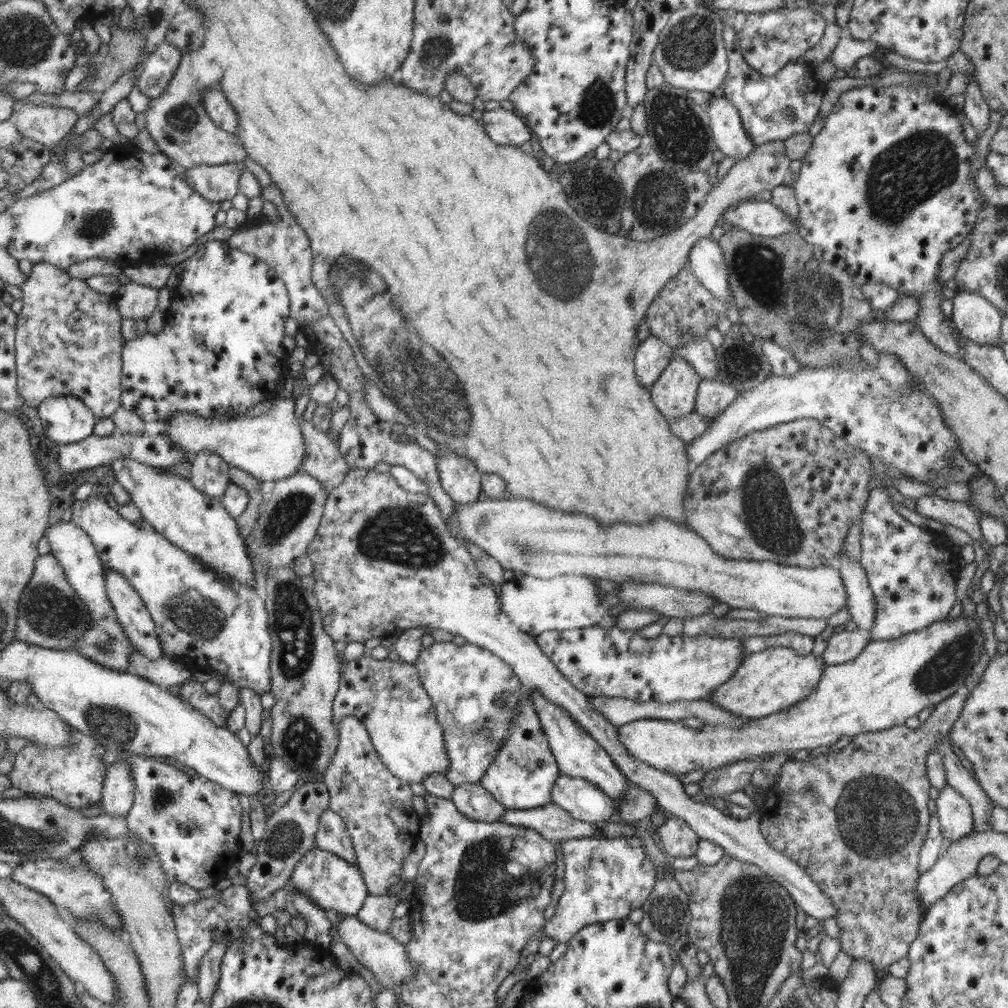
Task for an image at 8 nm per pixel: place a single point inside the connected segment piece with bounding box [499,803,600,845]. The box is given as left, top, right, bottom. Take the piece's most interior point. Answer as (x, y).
(552, 822)

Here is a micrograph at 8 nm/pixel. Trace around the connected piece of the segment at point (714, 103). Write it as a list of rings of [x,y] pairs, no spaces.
[[[725,96],[714,97],[706,109],[710,114],[709,128],[717,149],[728,158],[742,162],[754,148],[736,106]]]

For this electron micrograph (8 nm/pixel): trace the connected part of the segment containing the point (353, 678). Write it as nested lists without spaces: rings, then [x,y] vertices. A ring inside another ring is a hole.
[[[369,652],[356,660],[345,660],[342,664],[339,689],[332,700],[332,721],[338,727],[345,716],[354,716],[366,727],[382,764],[398,778],[407,783],[422,782],[428,774],[444,774],[450,765],[444,742],[444,731],[437,721],[431,698],[422,686],[417,668],[403,660],[376,660]]]

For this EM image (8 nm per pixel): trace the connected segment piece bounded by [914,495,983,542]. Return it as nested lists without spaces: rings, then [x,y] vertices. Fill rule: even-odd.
[[[924,496],[915,499],[916,513],[935,521],[940,521],[943,527],[955,526],[970,535],[972,542],[982,541],[983,534],[979,526],[980,515],[964,502],[942,499],[940,496]]]

